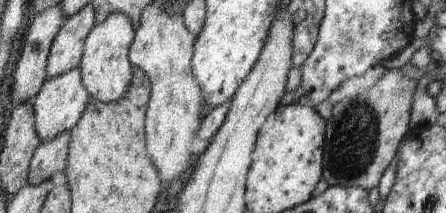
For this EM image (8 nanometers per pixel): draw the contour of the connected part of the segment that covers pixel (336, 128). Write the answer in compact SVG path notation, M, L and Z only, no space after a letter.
M385 69L371 88L359 92L354 98L346 98L333 105L332 116L326 120L322 154L322 174L329 187L361 187L370 192L374 186L378 186L381 176L395 158L405 134L410 129L410 112L416 84L417 81L404 75L401 69Z

